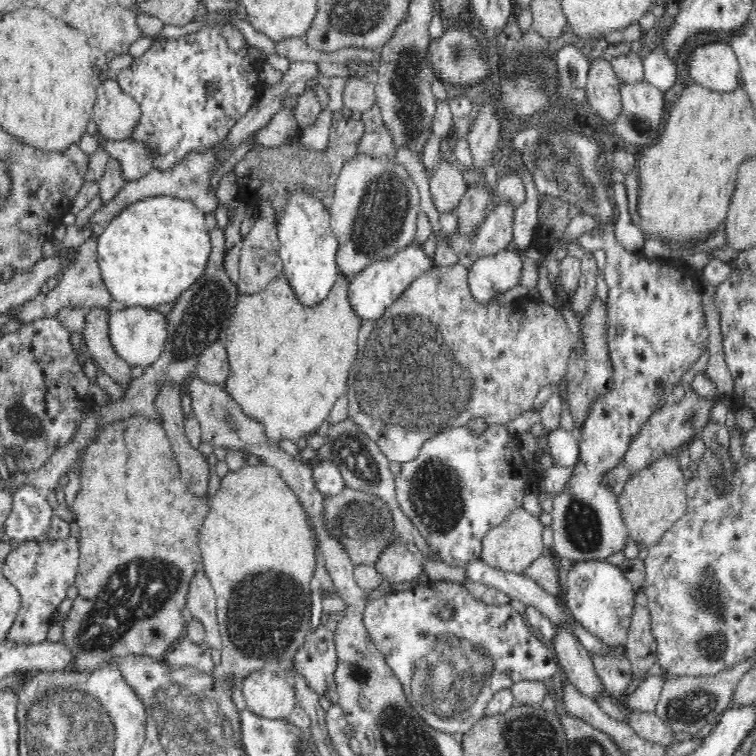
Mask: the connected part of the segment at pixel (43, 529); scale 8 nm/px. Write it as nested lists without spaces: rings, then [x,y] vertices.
[[[22,484],[12,497],[12,512],[3,528],[5,539],[20,543],[46,536],[53,509],[48,505],[45,494],[29,484]]]

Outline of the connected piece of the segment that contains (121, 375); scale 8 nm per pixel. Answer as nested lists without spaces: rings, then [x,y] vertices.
[[[90,309],[86,313],[86,324],[82,330],[82,337],[89,350],[90,356],[106,374],[127,390],[133,380],[130,374],[131,365],[114,350],[109,339],[109,316],[111,310]]]

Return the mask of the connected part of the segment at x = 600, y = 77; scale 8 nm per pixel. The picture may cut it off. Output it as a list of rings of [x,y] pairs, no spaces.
[[[600,57],[590,62],[586,82],[588,104],[610,124],[620,116],[618,88],[621,84],[610,61]]]

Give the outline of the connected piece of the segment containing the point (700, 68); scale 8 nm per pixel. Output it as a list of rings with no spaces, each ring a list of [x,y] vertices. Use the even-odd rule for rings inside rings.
[[[725,39],[696,48],[688,68],[695,82],[710,90],[732,91],[740,79],[736,53]]]

